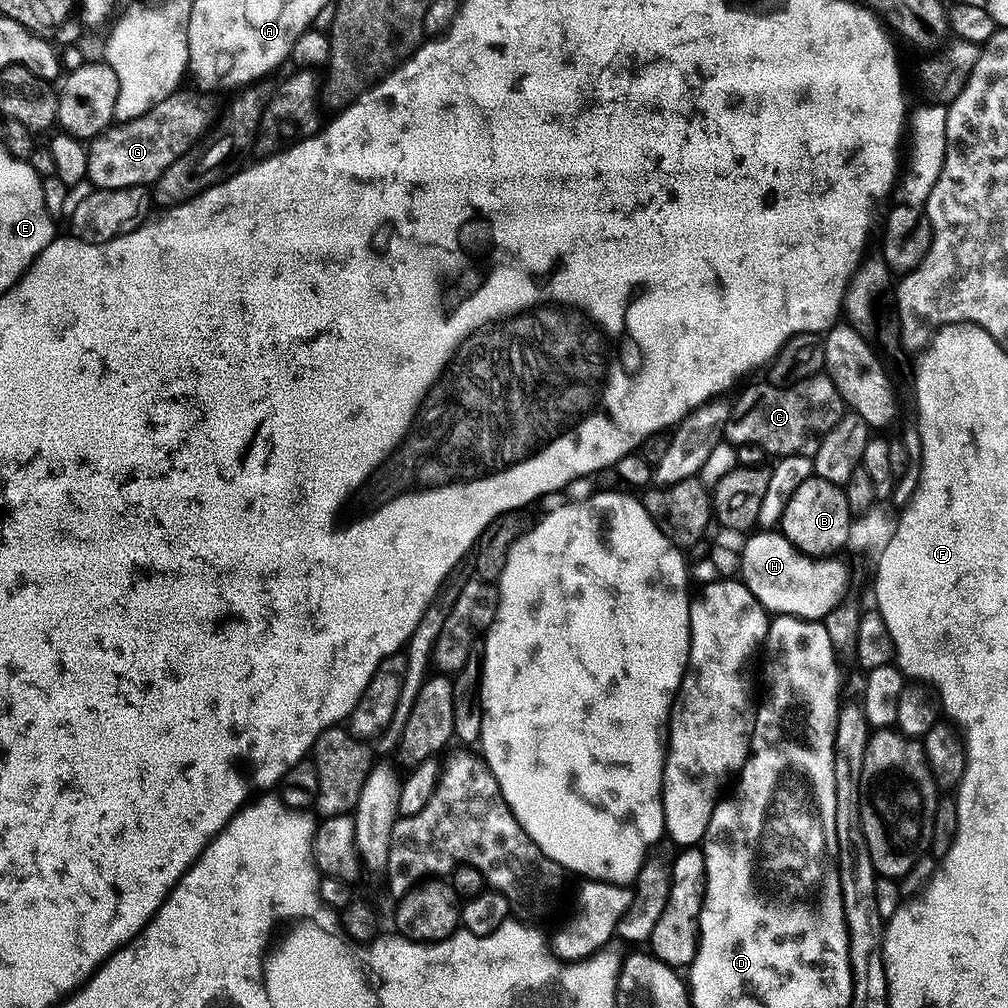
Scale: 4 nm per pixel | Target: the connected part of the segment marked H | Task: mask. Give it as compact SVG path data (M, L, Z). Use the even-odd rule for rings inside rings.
M758 530L746 539L739 555L739 575L766 612L821 621L845 601L850 572L839 557L808 556L776 530Z

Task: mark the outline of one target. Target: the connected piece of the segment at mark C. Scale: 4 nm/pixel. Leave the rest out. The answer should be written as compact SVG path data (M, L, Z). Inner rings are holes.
M827 374L807 376L796 384L752 384L731 405L729 418L722 425L723 439L735 446L754 443L769 457L815 457L824 435L844 417L846 405Z

